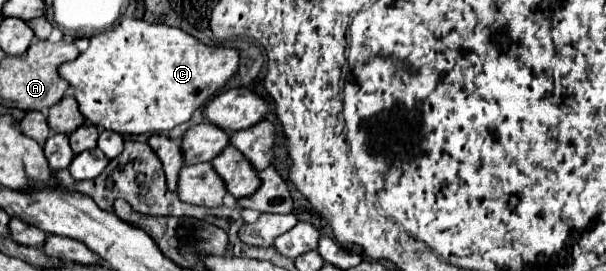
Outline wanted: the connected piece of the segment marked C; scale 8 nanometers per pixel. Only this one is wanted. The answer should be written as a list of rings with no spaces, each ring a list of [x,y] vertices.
[[[123,19],[117,27],[113,29],[107,29],[103,33],[97,33],[89,39],[89,49],[85,53],[81,53],[75,61],[69,61],[69,63],[63,63],[59,67],[59,73],[61,77],[69,83],[69,87],[73,89],[73,97],[77,99],[79,103],[79,111],[81,115],[93,123],[95,127],[99,129],[111,129],[111,131],[117,131],[121,135],[125,133],[131,133],[131,135],[141,135],[141,133],[161,133],[161,131],[169,131],[173,129],[175,125],[181,125],[185,121],[191,119],[191,113],[199,107],[203,107],[209,97],[213,97],[213,93],[217,93],[237,71],[237,65],[239,65],[239,51],[237,49],[231,49],[231,47],[207,47],[203,43],[199,43],[195,37],[191,37],[189,33],[177,29],[177,27],[169,27],[169,25],[163,25],[163,23],[147,23],[143,19]]]

